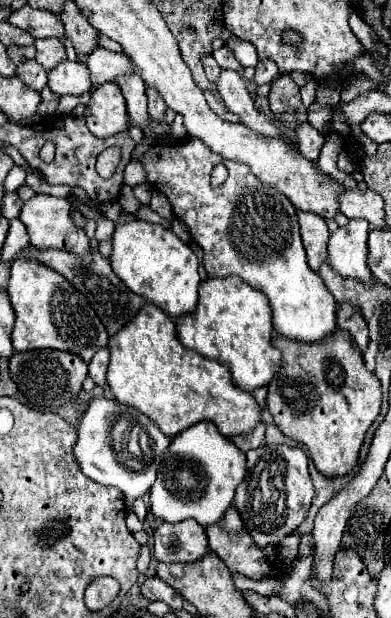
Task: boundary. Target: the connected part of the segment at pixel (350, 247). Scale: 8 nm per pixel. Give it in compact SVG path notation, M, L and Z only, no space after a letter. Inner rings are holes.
M349 220L347 226L331 232L329 238L329 264L341 278L351 278L367 288L375 278L367 264L367 220Z

